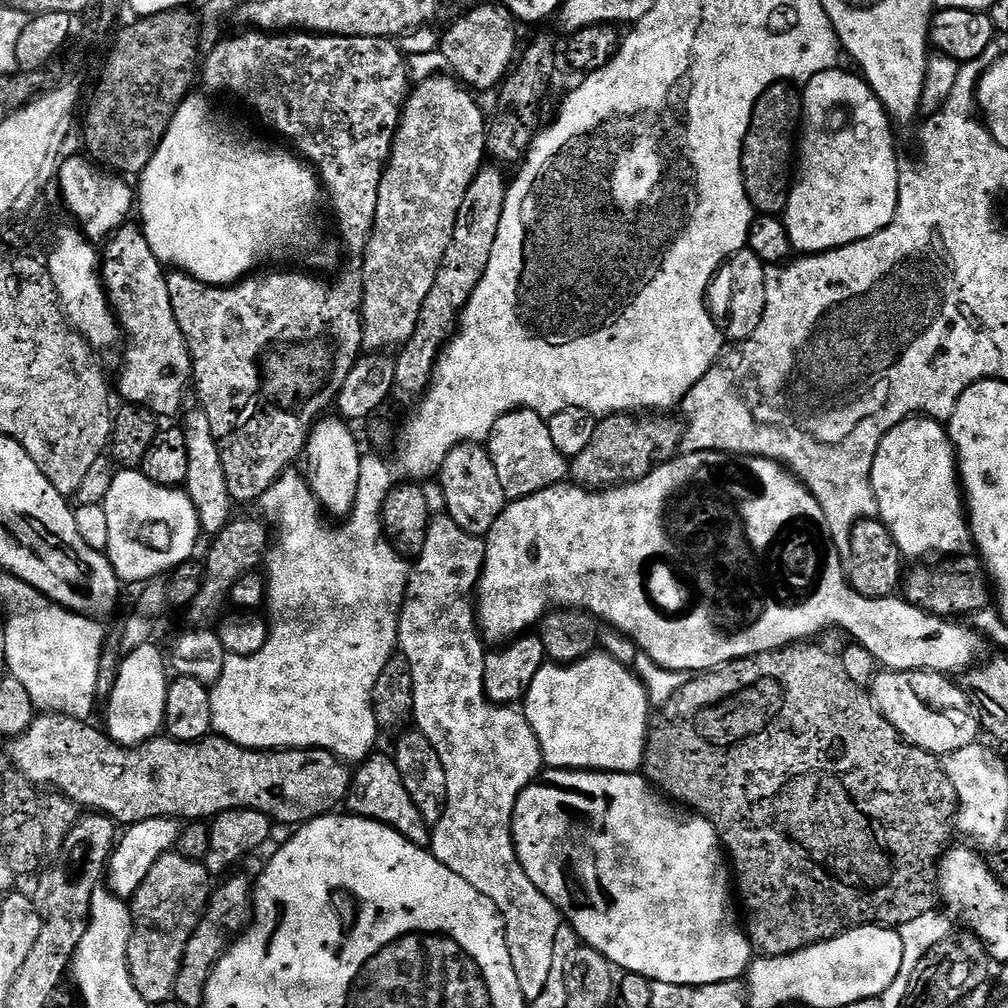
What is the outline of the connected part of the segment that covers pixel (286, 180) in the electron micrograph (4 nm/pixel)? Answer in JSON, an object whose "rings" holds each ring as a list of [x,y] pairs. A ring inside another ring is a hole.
{"rings":[[[189,94],[180,103],[162,146],[158,146],[150,166],[138,177],[138,220],[150,250],[154,250],[161,264],[188,272],[201,284],[217,286],[235,284],[255,273],[259,264],[287,256],[301,256],[312,270],[334,267],[336,260],[324,249],[320,237],[322,185],[316,169],[287,147],[279,148],[256,136],[235,132],[212,109],[207,95],[196,95]]]}

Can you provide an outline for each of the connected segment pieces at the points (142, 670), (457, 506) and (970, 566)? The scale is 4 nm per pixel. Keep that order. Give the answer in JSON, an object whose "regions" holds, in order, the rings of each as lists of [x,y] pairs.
{"regions":[[[[155,643],[143,644],[121,659],[114,690],[106,698],[107,735],[112,737],[115,744],[126,748],[135,748],[147,740],[157,739],[164,728],[170,672],[166,667],[165,653],[163,656],[156,647]]],[[[459,444],[446,456],[446,462],[442,462],[438,473],[438,483],[442,486],[442,494],[446,494],[446,514],[466,534],[487,537],[488,532],[498,522],[498,518],[504,512],[506,501],[504,491],[498,474],[494,471],[494,462],[490,458],[487,447],[484,444]]],[[[965,554],[959,558],[953,559],[951,562],[936,562],[933,568],[916,568],[920,566],[912,566],[912,569],[907,569],[906,575],[902,580],[902,596],[903,599],[907,600],[908,603],[913,604],[915,608],[920,608],[923,612],[929,612],[931,616],[942,616],[945,618],[964,618],[960,616],[972,616],[975,612],[980,612],[984,607],[987,606],[988,600],[990,604],[990,577],[981,561],[977,559],[975,555]]]]}

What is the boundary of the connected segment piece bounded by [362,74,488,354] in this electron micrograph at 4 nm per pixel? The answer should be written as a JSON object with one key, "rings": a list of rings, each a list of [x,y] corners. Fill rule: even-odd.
{"rings":[[[445,74],[432,76],[422,81],[417,88],[415,85],[404,101],[392,153],[384,167],[384,177],[378,190],[374,226],[362,257],[365,353],[380,354],[392,350],[388,348],[399,349],[408,343],[418,326],[422,302],[426,302],[426,294],[430,294],[430,286],[434,286],[442,258],[454,238],[454,226],[458,210],[462,210],[462,198],[466,198],[466,190],[470,190],[470,184],[486,164],[488,129],[484,112],[476,105],[475,98],[471,91],[465,90],[451,75]]]}

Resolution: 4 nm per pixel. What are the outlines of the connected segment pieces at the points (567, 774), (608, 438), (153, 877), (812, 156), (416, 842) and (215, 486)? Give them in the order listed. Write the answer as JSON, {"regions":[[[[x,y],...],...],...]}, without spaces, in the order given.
{"regions":[[[[562,768],[545,771],[536,783],[522,790],[514,810],[512,837],[515,839],[515,850],[520,865],[526,870],[527,877],[534,886],[537,886],[550,902],[554,902],[581,941],[587,947],[598,950],[598,954],[607,958],[608,963],[619,969],[621,973],[644,976],[650,981],[687,984],[692,989],[702,987],[703,984],[739,980],[747,973],[754,959],[754,949],[748,940],[747,931],[741,925],[740,928],[736,925],[736,920],[728,909],[730,868],[727,863],[716,864],[716,855],[721,855],[722,852],[720,835],[716,833],[714,826],[705,816],[681,810],[669,803],[643,775],[634,772],[593,772]]],[[[636,414],[603,417],[594,430],[594,438],[590,438],[590,446],[582,454],[571,457],[571,483],[589,490],[618,488],[646,478],[654,467],[668,465],[681,451],[684,439],[685,425],[677,420],[672,414],[652,414],[647,418]]],[[[173,850],[164,853],[146,874],[146,882],[132,895],[132,937],[128,943],[128,969],[134,990],[142,994],[149,1006],[159,1006],[173,999],[172,991],[178,982],[182,954],[186,942],[194,934],[198,922],[208,909],[208,898],[214,891],[214,880],[203,863],[182,858]]],[[[834,67],[828,72],[820,72],[814,78],[810,78],[802,88],[804,118],[802,121],[802,131],[798,136],[798,179],[791,185],[788,193],[788,204],[782,213],[782,221],[788,229],[791,247],[800,254],[828,252],[831,248],[841,248],[859,240],[868,240],[874,234],[881,232],[891,222],[898,206],[898,186],[900,185],[902,160],[896,157],[896,140],[892,137],[892,128],[894,129],[893,121],[890,119],[888,111],[882,106],[880,99],[874,94],[872,87],[864,81],[863,76],[857,74],[855,71],[852,71],[853,73],[840,71],[839,67]]],[[[373,754],[353,771],[346,808],[351,815],[393,828],[414,846],[428,848],[432,843],[432,828],[424,821],[422,814],[418,814],[418,806],[414,806],[410,794],[406,794],[406,786],[402,786],[402,774],[398,774],[398,766],[391,755]]],[[[203,410],[185,411],[182,416],[182,427],[186,438],[186,482],[182,486],[187,492],[190,502],[194,502],[194,510],[198,512],[201,533],[215,538],[233,519],[234,501],[230,494],[230,486],[226,482],[226,470],[222,470],[222,454],[214,442],[214,430],[210,430],[210,418],[206,418]]]]}

